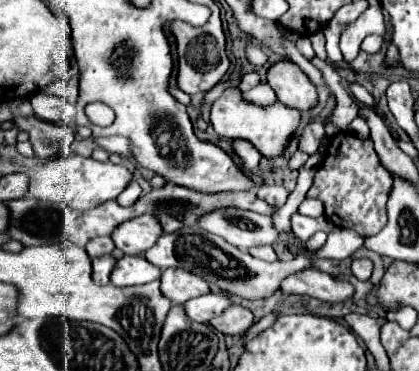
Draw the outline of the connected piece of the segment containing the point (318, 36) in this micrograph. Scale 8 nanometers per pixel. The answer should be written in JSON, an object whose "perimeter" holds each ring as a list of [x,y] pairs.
{"perimeter":[[[317,31],[317,33],[309,35],[309,39],[311,39],[311,43],[313,43],[315,55],[325,61],[325,59],[327,59],[327,53],[325,53],[325,37],[323,37],[323,31]]]}

